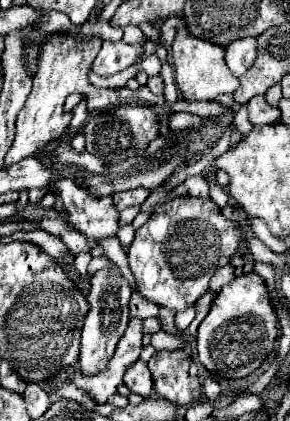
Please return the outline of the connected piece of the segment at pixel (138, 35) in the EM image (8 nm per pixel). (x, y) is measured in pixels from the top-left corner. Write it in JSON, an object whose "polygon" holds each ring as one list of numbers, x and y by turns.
{"polygon":[[129,25,123,29,123,40,128,44,144,44,146,39,139,27]]}

